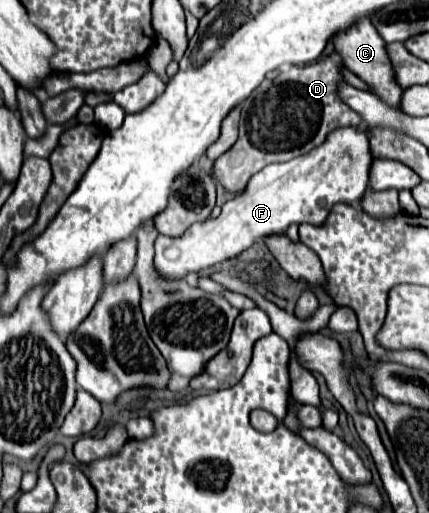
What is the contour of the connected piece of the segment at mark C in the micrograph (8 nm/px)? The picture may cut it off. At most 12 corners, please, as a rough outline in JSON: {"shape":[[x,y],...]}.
{"shape":[[371,21],[333,39],[345,67],[395,111],[405,89]]}

